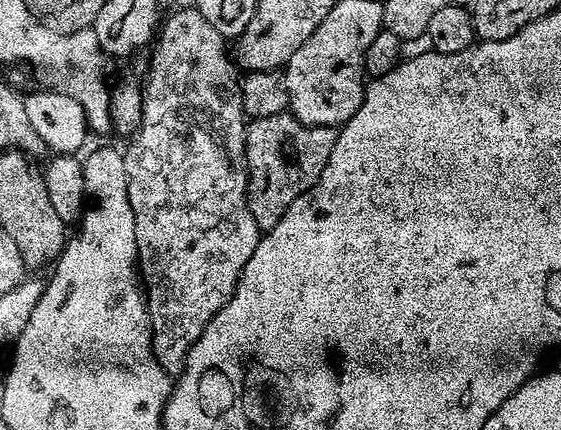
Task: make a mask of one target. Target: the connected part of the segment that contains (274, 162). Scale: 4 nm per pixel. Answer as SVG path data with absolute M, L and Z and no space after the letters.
M283 113L272 117L251 118L246 125L246 204L263 232L272 228L288 213L292 201L300 197L324 173L328 157L336 145L338 131L332 127L304 125L295 115Z

